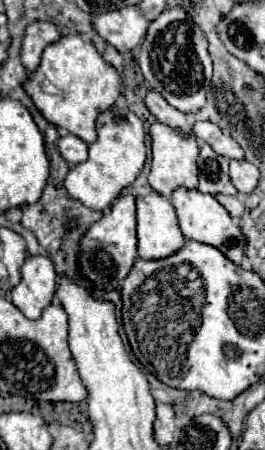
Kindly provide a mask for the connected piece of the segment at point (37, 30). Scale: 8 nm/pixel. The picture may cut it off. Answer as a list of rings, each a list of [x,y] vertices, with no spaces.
[[[33,21],[27,25],[25,35],[23,35],[23,47],[21,47],[21,63],[25,65],[27,71],[35,71],[43,49],[57,41],[61,35],[57,33],[55,25],[49,21]]]

